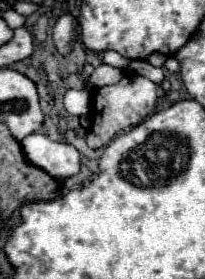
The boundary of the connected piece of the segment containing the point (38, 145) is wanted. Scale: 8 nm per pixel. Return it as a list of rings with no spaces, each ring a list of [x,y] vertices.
[[[31,134],[21,146],[27,160],[33,166],[47,170],[53,178],[69,178],[79,172],[79,152],[73,144],[49,140],[45,134]]]

